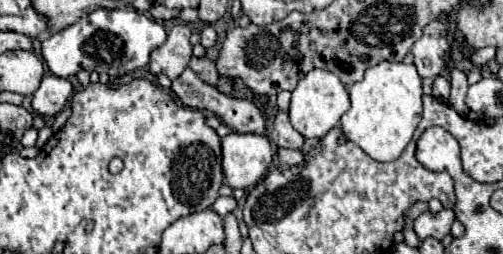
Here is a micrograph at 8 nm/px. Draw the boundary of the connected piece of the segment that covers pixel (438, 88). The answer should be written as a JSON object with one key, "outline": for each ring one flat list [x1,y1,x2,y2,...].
{"outline":[[439,74,433,82,433,96,447,102,449,100,449,78,445,74]]}

